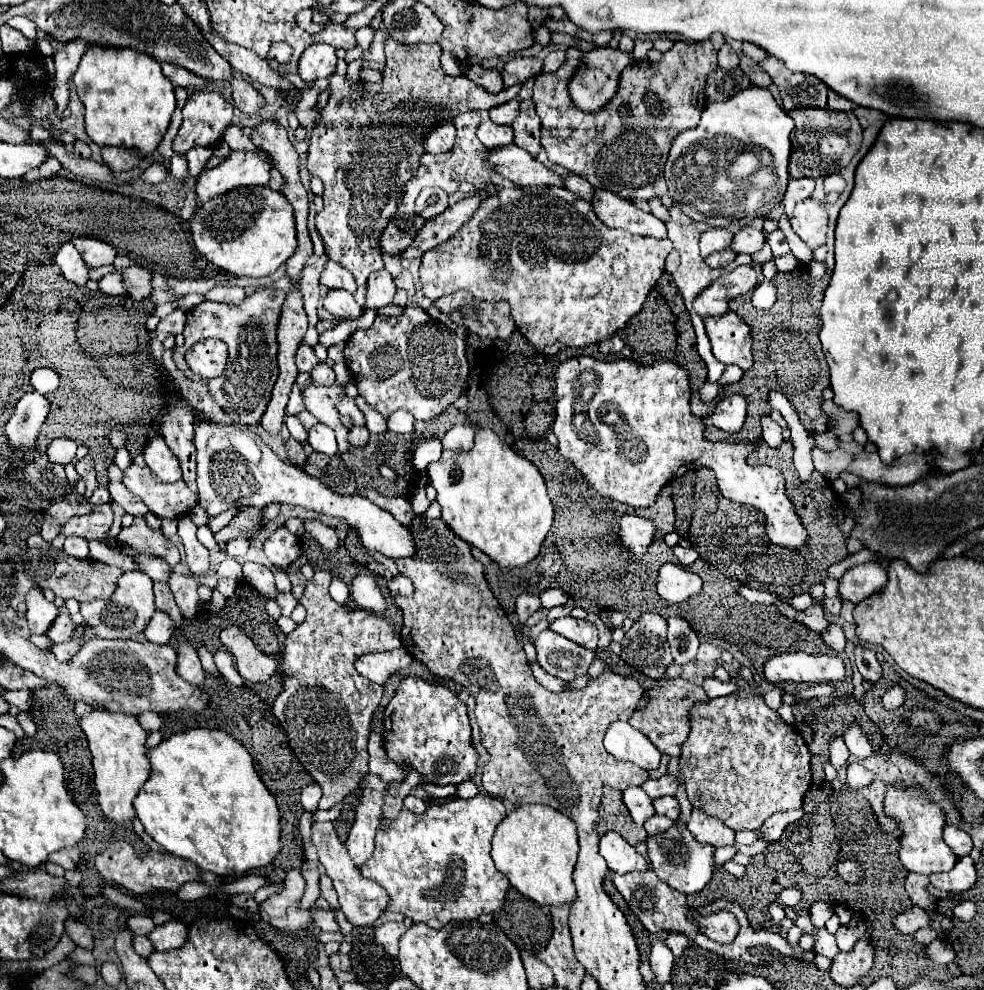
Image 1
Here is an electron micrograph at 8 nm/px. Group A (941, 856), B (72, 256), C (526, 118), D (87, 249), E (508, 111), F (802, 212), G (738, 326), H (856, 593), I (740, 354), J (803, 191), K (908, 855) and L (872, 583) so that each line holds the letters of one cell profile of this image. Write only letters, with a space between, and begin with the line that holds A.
A K
B
C
D
E
F
G I
H L
J

